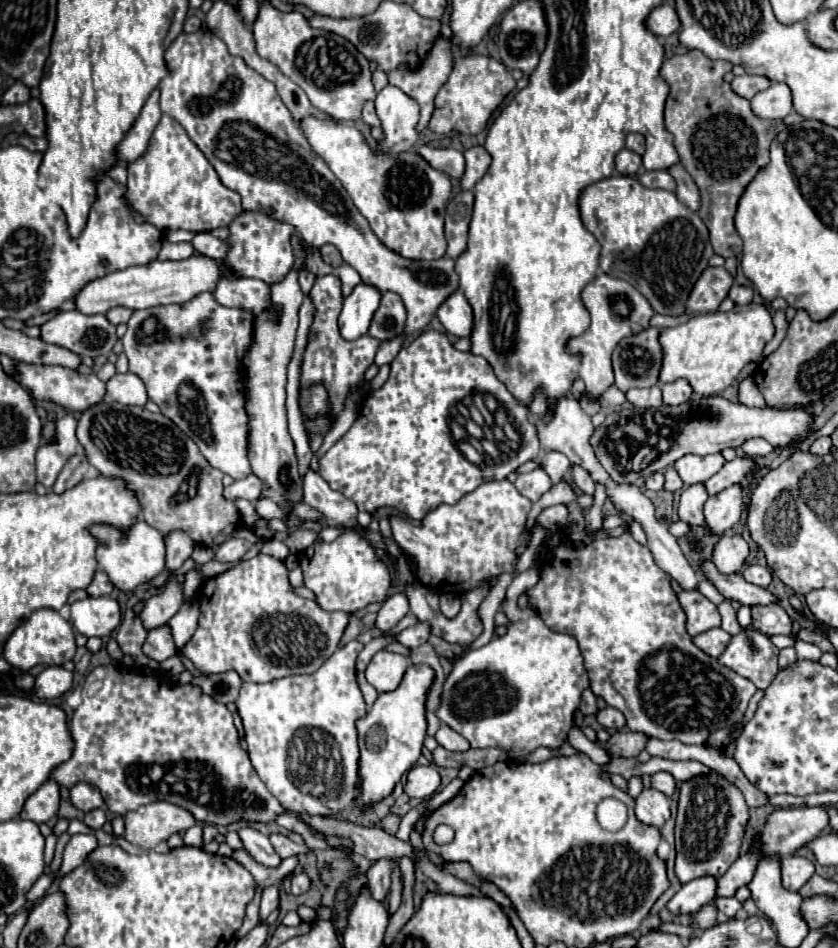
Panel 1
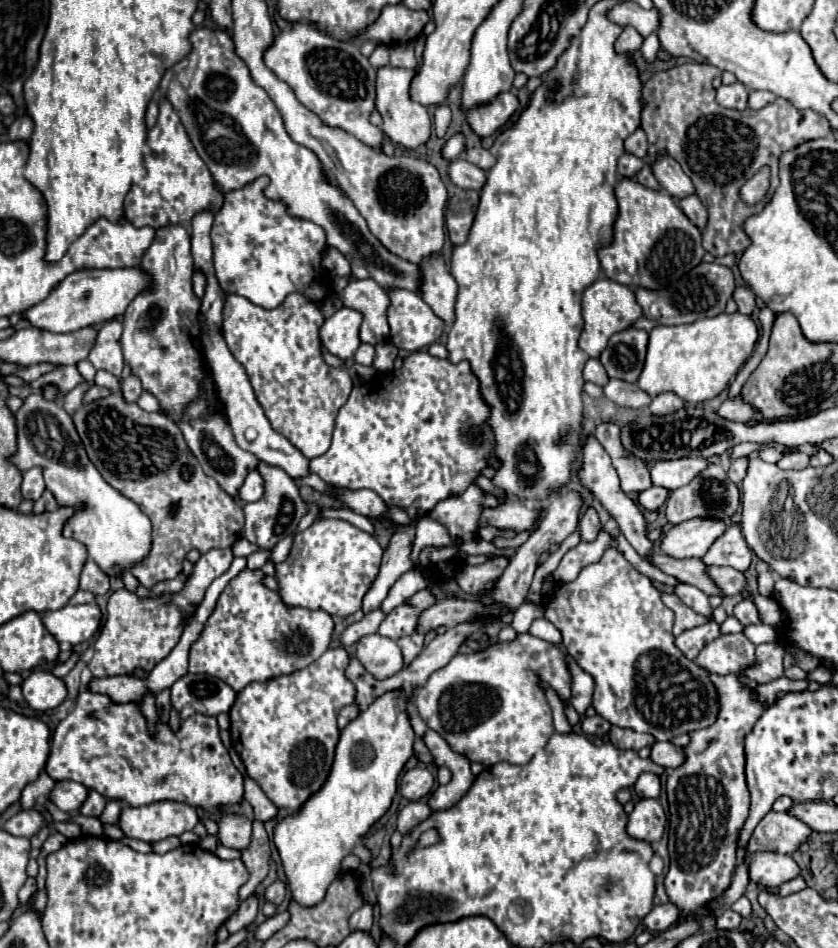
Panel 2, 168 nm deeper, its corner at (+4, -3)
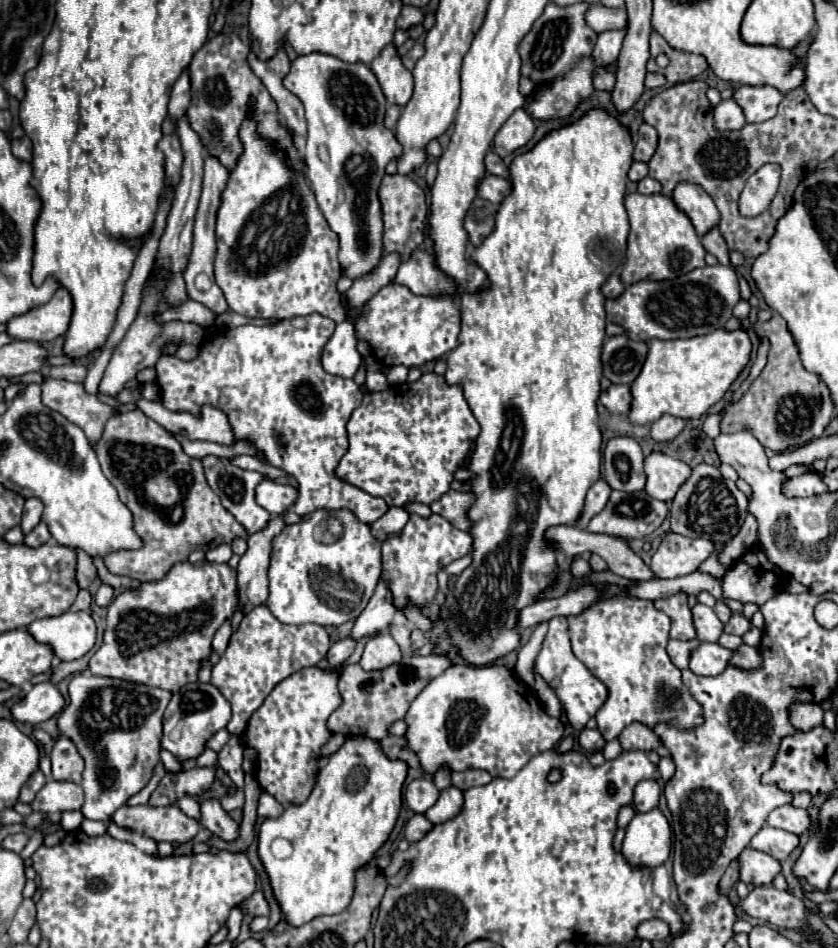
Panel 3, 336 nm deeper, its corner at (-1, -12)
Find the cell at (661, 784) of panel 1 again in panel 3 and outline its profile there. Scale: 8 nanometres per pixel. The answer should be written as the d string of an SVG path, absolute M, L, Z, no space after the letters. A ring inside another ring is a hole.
M649 779L649 781L641 781L635 787L635 799L633 805L639 813L643 811L651 811L659 805L659 795L661 795L661 787L657 785L657 781Z

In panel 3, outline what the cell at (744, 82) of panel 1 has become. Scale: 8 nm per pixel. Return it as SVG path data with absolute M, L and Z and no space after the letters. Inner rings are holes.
M735 99L721 101L715 107L715 127L717 129L741 129L745 125L745 115Z

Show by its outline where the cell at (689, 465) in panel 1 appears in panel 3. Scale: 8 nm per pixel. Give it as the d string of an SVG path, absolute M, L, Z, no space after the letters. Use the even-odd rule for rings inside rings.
M651 453L645 457L645 473L645 493L649 493L653 499L671 501L679 487L691 477L691 467L669 455Z

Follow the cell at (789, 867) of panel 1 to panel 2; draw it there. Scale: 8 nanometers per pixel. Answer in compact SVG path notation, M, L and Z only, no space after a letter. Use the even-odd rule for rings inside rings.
M754 852L748 856L748 876L766 890L778 890L782 882L800 874L798 864L778 852Z

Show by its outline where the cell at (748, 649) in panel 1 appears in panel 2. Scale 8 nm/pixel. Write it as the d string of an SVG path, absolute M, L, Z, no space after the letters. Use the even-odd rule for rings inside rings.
M744 634L718 636L716 640L706 642L694 662L716 674L738 672L742 666L754 662L754 644Z

